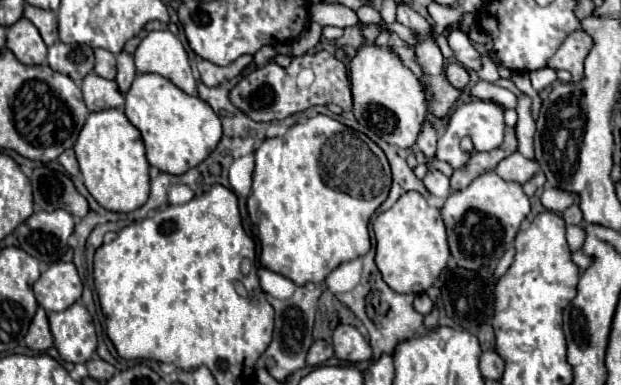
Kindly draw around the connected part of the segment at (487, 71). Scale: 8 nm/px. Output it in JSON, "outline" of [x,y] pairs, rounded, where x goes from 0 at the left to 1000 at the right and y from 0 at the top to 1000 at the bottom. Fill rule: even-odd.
{"outline":[[[778,140],[778,177],[768,187],[768,197],[787,213],[800,213],[807,203],[800,187],[800,166],[794,166],[794,156],[784,151],[784,140]]]}

